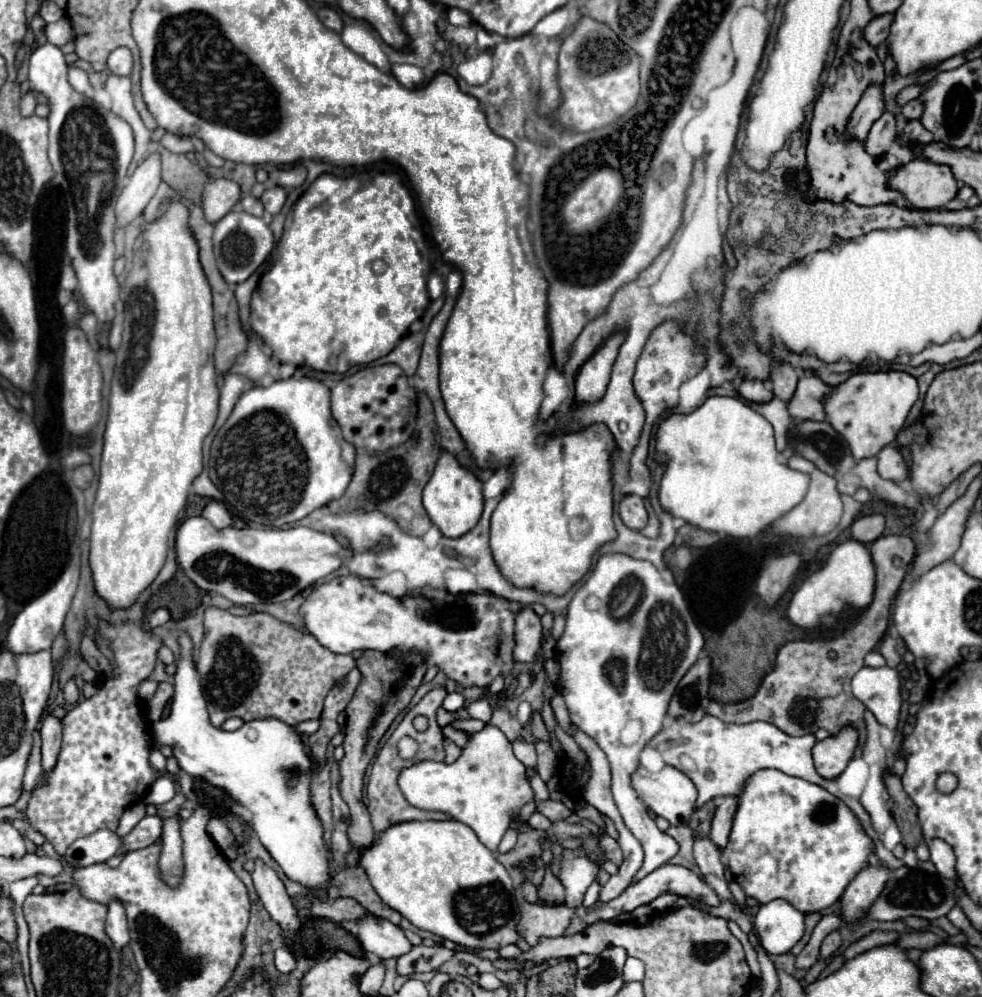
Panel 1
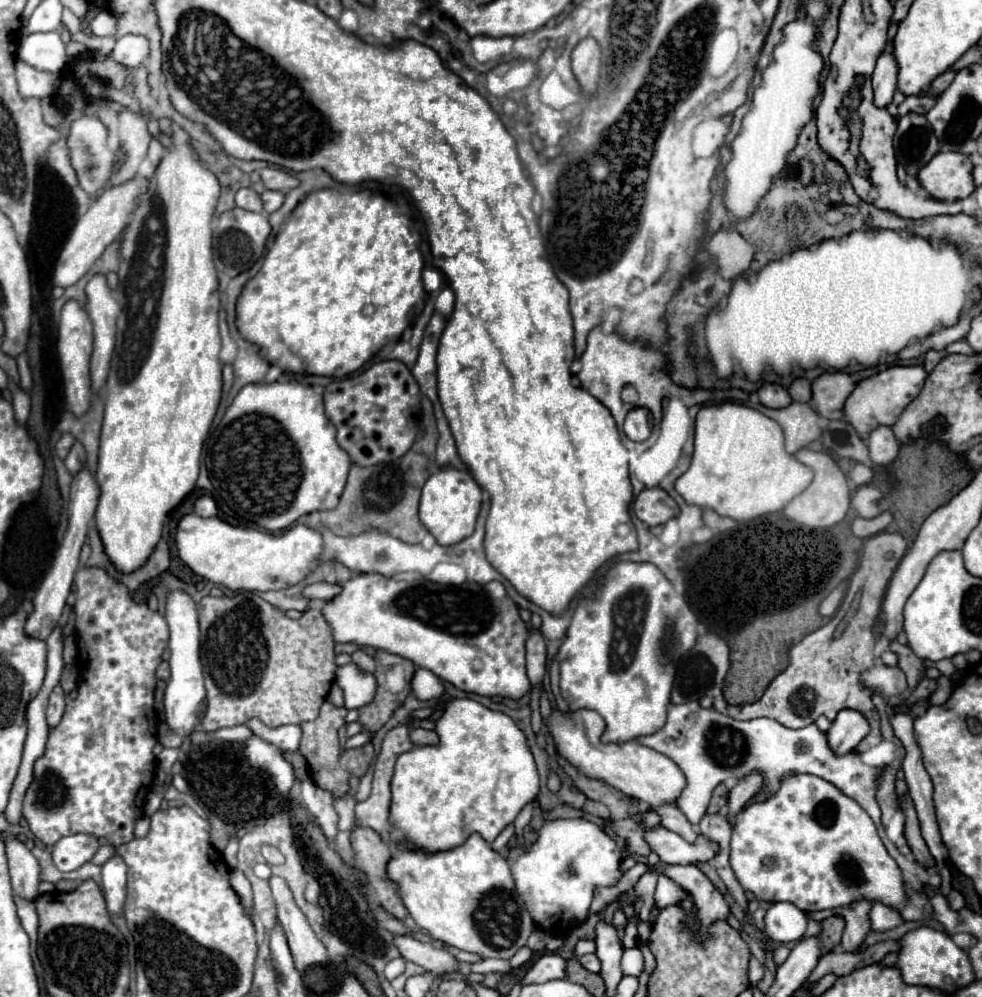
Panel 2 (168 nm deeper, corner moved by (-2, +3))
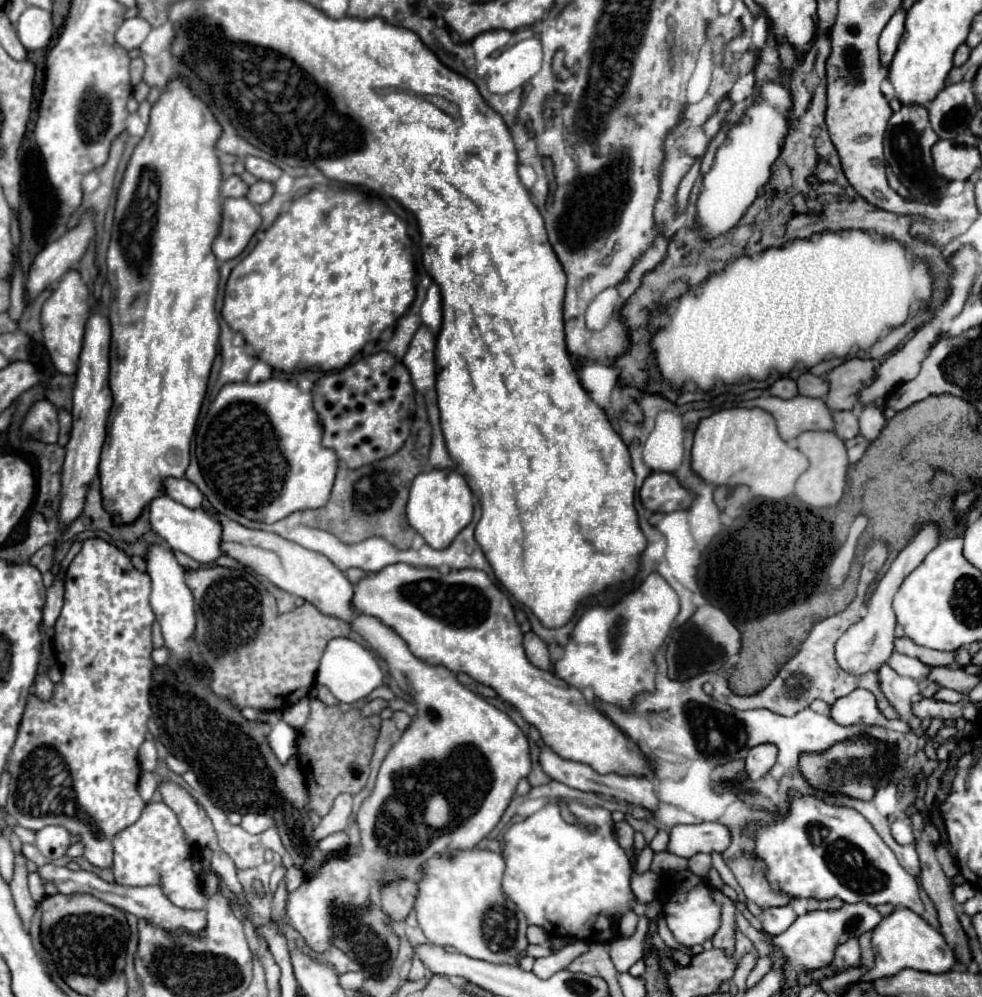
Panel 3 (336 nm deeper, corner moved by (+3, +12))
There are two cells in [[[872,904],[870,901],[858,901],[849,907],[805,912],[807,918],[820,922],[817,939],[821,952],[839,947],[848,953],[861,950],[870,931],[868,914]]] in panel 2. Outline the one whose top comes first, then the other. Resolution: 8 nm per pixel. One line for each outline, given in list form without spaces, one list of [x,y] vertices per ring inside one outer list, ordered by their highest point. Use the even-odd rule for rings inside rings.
[[[858,901],[852,903],[849,907],[841,907],[839,909],[805,912],[807,918],[822,921],[831,915],[840,915],[845,919],[846,926],[844,928],[843,937],[841,937],[841,950],[852,953],[861,950],[870,931],[870,921],[868,914],[872,908],[870,901]]]
[[[831,915],[819,922],[820,933],[818,933],[817,939],[821,952],[830,952],[839,948],[846,926],[845,919],[840,915]]]

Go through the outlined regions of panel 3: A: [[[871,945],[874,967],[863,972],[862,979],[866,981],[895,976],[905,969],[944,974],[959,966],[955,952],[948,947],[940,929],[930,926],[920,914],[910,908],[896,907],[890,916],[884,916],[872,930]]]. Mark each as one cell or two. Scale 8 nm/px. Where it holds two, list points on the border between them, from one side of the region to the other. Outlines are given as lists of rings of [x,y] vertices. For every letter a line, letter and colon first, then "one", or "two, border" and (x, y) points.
A: one

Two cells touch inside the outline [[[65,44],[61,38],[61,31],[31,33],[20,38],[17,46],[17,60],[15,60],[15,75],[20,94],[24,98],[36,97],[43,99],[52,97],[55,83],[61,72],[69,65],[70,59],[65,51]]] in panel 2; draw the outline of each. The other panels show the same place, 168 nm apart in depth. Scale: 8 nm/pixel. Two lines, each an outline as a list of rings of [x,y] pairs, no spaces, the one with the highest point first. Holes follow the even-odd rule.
[[[60,30],[31,33],[19,39],[16,56],[36,69],[61,77],[70,63],[65,44]]]
[[[15,60],[15,75],[20,94],[24,98],[36,97],[43,99],[52,97],[58,76],[28,65],[28,62]]]

